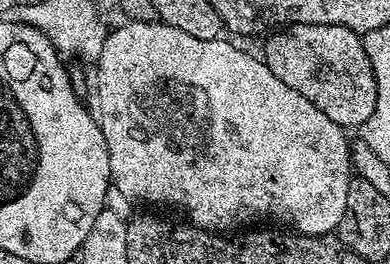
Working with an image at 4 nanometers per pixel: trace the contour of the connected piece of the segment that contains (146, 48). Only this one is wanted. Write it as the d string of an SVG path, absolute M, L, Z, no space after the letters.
M159 20L152 23L126 21L122 23L119 29L111 28L107 32L104 51L100 51L100 59L96 63L96 69L98 69L98 109L96 108L96 116L98 118L98 126L102 128L106 145L110 148L110 179L113 188L115 190L119 189L130 201L143 201L146 207L154 207L150 205L171 205L172 208L186 213L185 220L198 229L238 231L243 227L257 226L259 223L273 223L275 226L289 227L293 232L303 233L305 237L319 237L325 233L334 233L337 230L340 219L344 219L344 207L348 207L348 187L352 180L352 166L350 164L351 142L349 140L346 141L347 134L342 126L332 123L332 119L328 119L328 115L324 115L324 111L320 111L315 105L308 103L308 99L304 99L304 95L300 95L300 91L292 91L292 87L288 87L288 83L284 83L281 79L276 79L276 75L272 75L272 71L267 67L265 60L261 56L253 57L252 54L245 53L242 49L237 49L232 42L226 40L209 41L208 39L196 39L185 31L176 31L176 27L163 25Z

